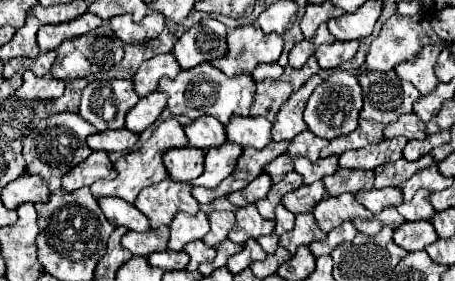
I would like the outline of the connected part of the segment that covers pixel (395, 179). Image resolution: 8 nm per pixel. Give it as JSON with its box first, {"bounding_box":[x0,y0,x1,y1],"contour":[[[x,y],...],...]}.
{"bounding_box":[374,155,436,189],"contour":[[[430,155],[420,157],[418,161],[406,161],[406,159],[398,159],[390,165],[380,165],[378,169],[374,169],[376,173],[376,183],[374,187],[384,189],[384,187],[402,187],[406,179],[410,179],[414,173],[418,173],[424,167],[434,165],[436,161]]]}

